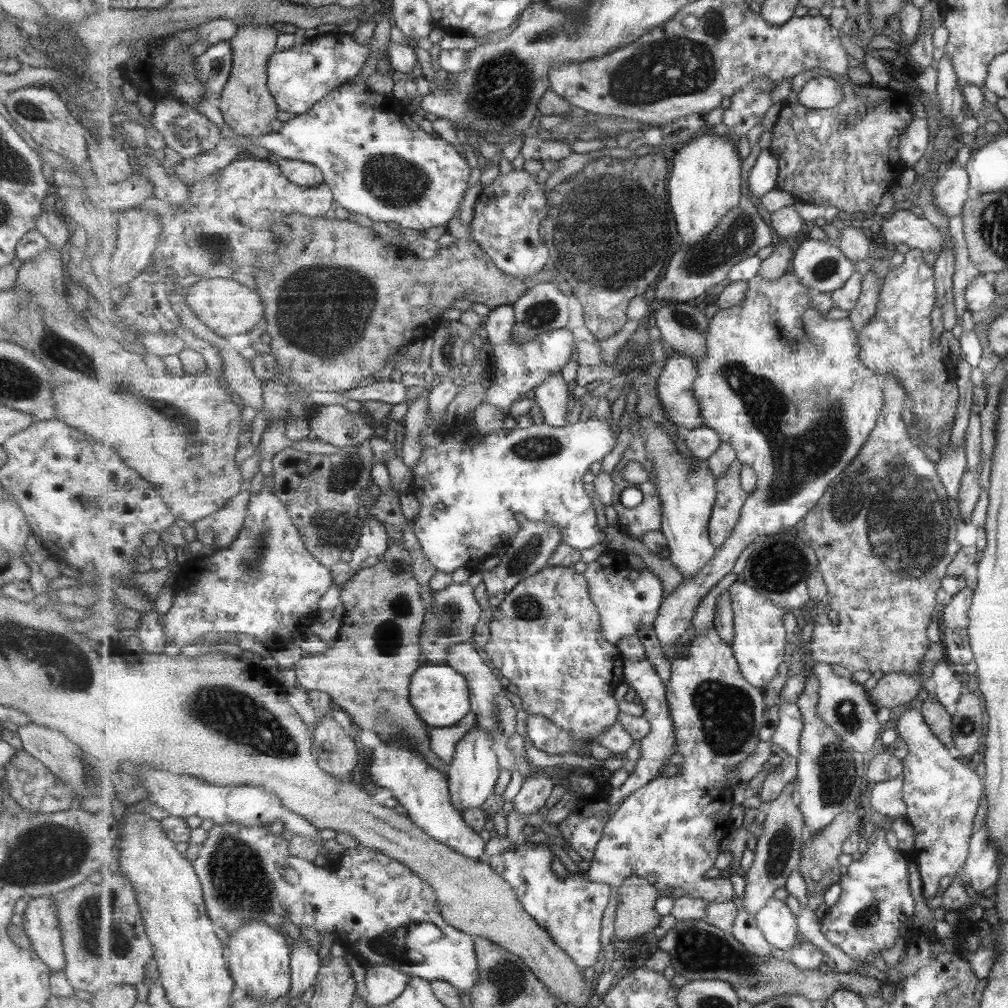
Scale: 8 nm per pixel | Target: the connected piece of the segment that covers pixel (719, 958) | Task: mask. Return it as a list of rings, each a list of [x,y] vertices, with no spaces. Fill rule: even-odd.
[[[677,920],[659,939],[657,950],[671,955],[672,968],[687,980],[724,980],[730,982],[739,998],[753,1006],[774,996],[805,996],[812,1002],[824,1002],[836,990],[846,988],[860,994],[862,998],[881,994],[881,981],[859,973],[834,973],[821,970],[799,970],[788,956],[781,960],[764,958],[751,952],[731,932],[727,933],[707,920]]]

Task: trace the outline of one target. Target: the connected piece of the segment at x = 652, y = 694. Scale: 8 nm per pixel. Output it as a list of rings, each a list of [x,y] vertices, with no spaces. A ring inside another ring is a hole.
[[[648,655],[647,659],[639,662],[626,660],[624,675],[625,682],[636,691],[636,700],[640,701],[644,709],[643,716],[650,722],[652,731],[640,742],[641,757],[637,760],[635,769],[618,789],[610,790],[607,796],[607,802],[610,804],[622,803],[630,794],[659,777],[667,757],[676,754],[676,732],[667,697],[668,687],[657,674],[655,665],[648,659]]]

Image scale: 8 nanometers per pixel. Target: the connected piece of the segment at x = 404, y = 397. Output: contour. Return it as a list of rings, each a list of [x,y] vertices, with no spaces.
[[[373,379],[364,385],[349,390],[344,393],[347,399],[344,400],[357,400],[360,403],[366,400],[386,402],[387,404],[397,405],[408,402],[408,395],[411,390],[400,382],[379,381]]]

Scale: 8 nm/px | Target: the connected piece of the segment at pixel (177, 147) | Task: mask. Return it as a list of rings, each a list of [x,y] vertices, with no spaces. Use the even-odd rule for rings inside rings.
[[[159,97],[149,109],[152,114],[151,124],[161,133],[167,147],[179,153],[183,160],[195,159],[219,145],[221,134],[217,126],[192,107],[183,105],[171,97]]]

